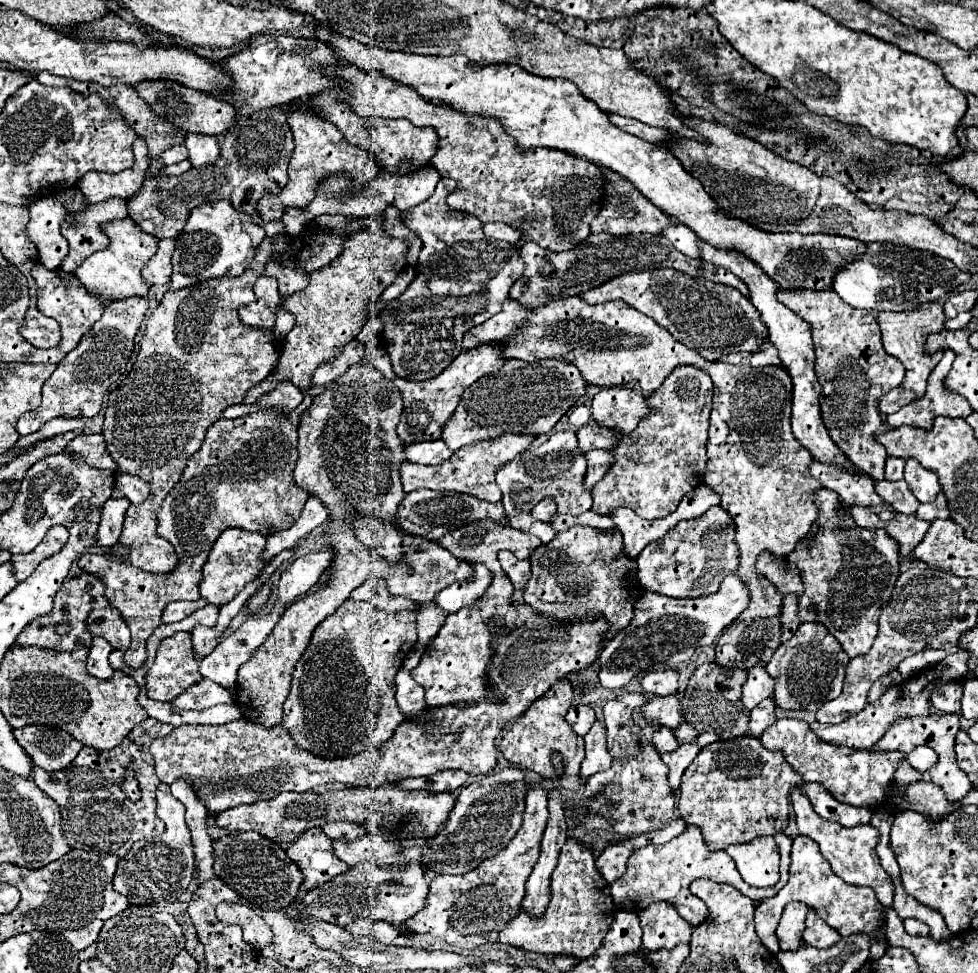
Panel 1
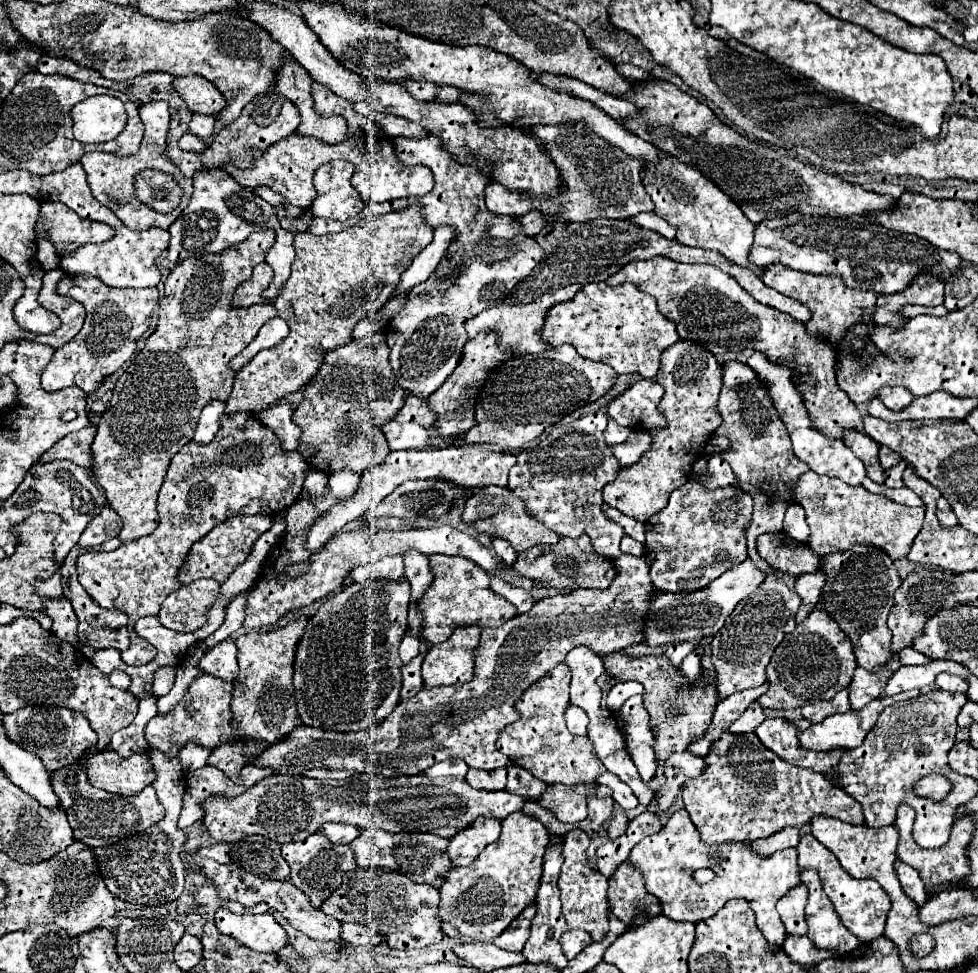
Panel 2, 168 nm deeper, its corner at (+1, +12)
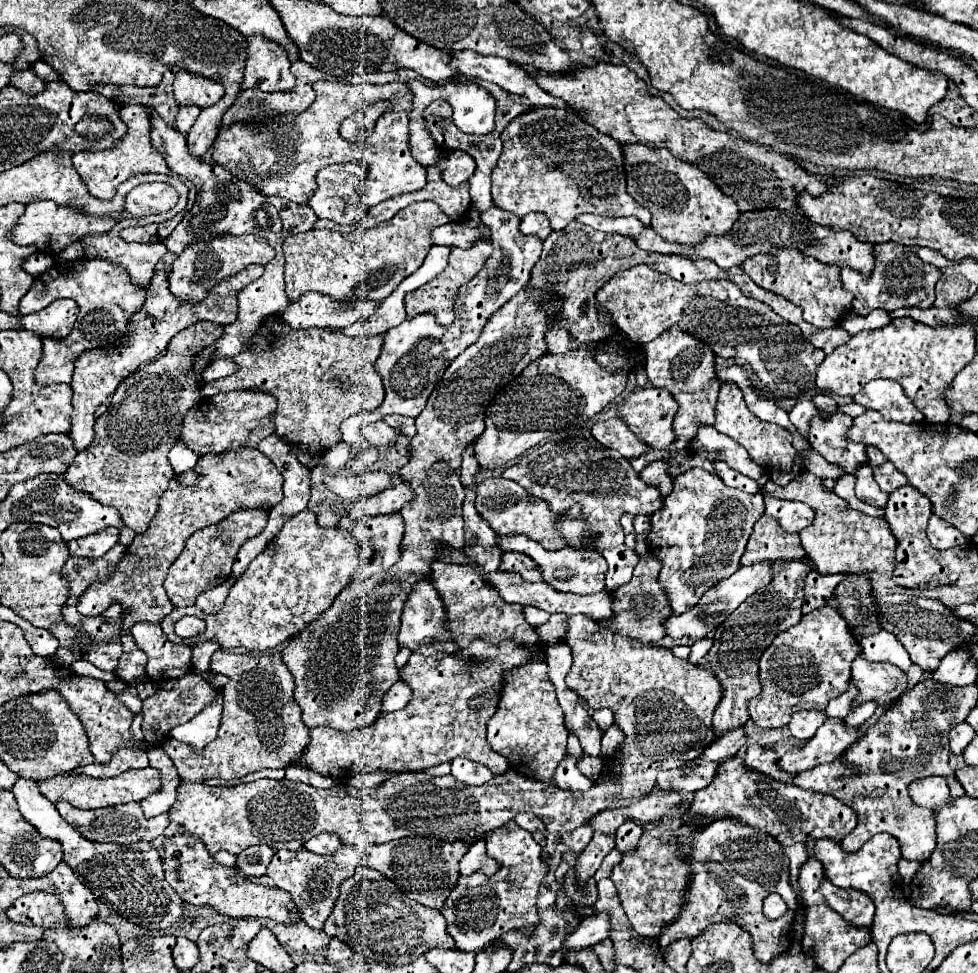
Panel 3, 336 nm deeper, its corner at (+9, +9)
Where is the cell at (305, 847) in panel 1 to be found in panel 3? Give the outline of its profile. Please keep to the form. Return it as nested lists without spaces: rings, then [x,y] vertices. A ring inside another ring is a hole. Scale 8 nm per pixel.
[[[340,846],[340,850],[326,854],[326,856],[312,854],[304,848],[294,850],[294,852],[292,850],[278,850],[274,854],[272,862],[268,864],[266,876],[272,878],[280,890],[286,890],[292,896],[296,908],[300,910],[302,920],[310,928],[322,928],[326,918],[334,910],[336,896],[340,896],[340,884],[354,874],[358,864],[360,864],[360,856],[352,846]]]

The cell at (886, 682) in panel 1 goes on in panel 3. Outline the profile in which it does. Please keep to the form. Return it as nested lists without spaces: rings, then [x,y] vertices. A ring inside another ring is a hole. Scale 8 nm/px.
[[[850,684],[850,690],[848,690],[844,696],[834,698],[834,700],[828,704],[828,708],[824,710],[824,714],[826,714],[826,716],[834,716],[834,718],[846,718],[846,714],[850,712],[850,702],[854,700],[854,698],[852,698],[854,692],[856,692],[856,686]]]

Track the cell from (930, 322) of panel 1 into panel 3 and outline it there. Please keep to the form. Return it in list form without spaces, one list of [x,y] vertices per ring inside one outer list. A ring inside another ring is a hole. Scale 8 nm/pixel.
[[[878,244],[874,246],[876,254],[876,266],[870,276],[860,274],[858,270],[840,270],[840,282],[844,290],[850,290],[854,300],[852,300],[852,310],[856,314],[870,314],[878,306],[932,306],[934,304],[934,286],[940,278],[940,270],[934,266],[928,266],[926,262],[920,262],[916,254],[906,252],[904,246],[900,244]]]

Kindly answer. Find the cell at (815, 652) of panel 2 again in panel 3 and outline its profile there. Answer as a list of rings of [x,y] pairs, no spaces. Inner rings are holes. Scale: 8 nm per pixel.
[[[832,606],[804,614],[802,620],[780,632],[760,658],[762,692],[748,702],[750,718],[760,728],[782,728],[794,712],[824,710],[828,702],[848,690],[852,660],[862,646],[850,636],[848,624]]]

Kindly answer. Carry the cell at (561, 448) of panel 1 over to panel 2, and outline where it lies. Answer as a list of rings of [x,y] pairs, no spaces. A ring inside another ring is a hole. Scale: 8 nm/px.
[[[598,411],[568,425],[552,427],[546,439],[540,439],[536,445],[518,453],[518,461],[510,469],[508,489],[526,503],[526,509],[534,519],[540,519],[540,523],[560,537],[578,537],[586,533],[590,535],[596,553],[618,559],[624,529],[610,521],[600,509],[604,503],[602,487],[610,483],[620,469],[602,435],[606,423],[608,415]]]

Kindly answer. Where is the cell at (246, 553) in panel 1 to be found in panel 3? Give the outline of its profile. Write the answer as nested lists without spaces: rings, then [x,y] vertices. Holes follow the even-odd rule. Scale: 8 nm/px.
[[[240,508],[234,514],[230,514],[228,518],[222,518],[220,522],[192,534],[186,540],[182,554],[168,568],[164,588],[166,588],[170,602],[174,606],[192,606],[194,600],[198,598],[198,594],[226,582],[226,578],[232,572],[232,564],[236,560],[240,546],[246,540],[258,536],[260,530],[264,530],[266,516],[268,516],[268,512],[264,512],[262,508]]]

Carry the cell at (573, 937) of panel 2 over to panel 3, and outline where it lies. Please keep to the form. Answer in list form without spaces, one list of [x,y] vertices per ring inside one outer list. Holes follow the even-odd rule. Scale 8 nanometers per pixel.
[[[596,912],[592,918],[584,918],[580,926],[564,940],[564,952],[568,950],[580,950],[594,946],[608,938],[610,932],[610,918],[606,912]]]

